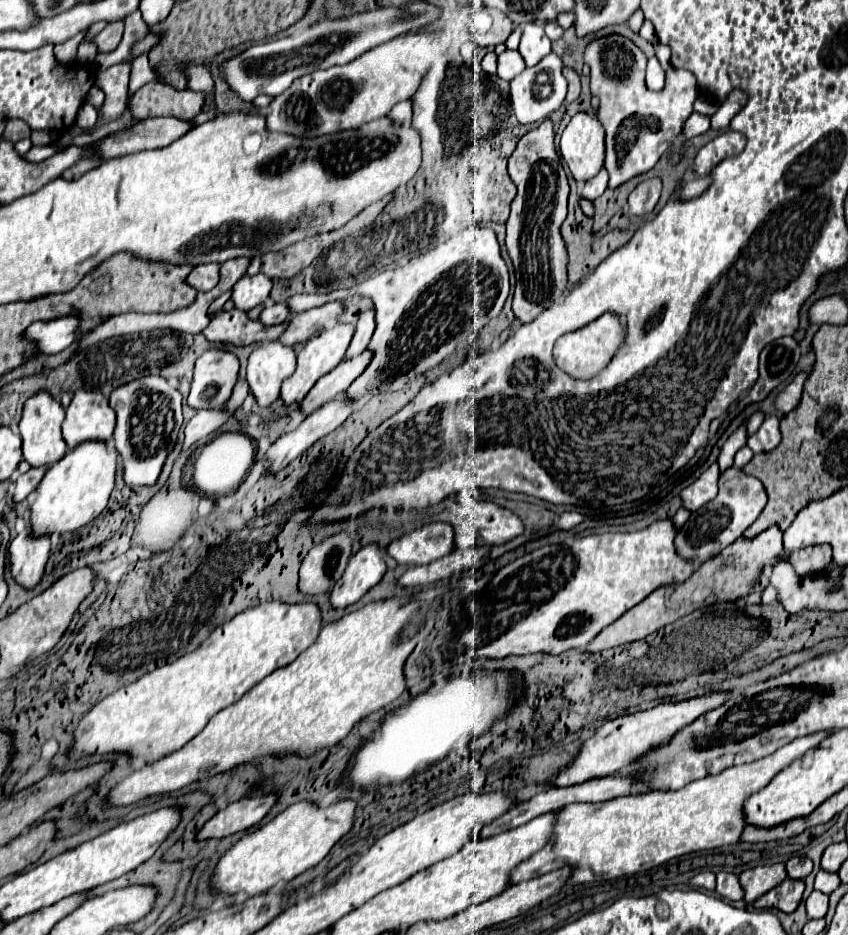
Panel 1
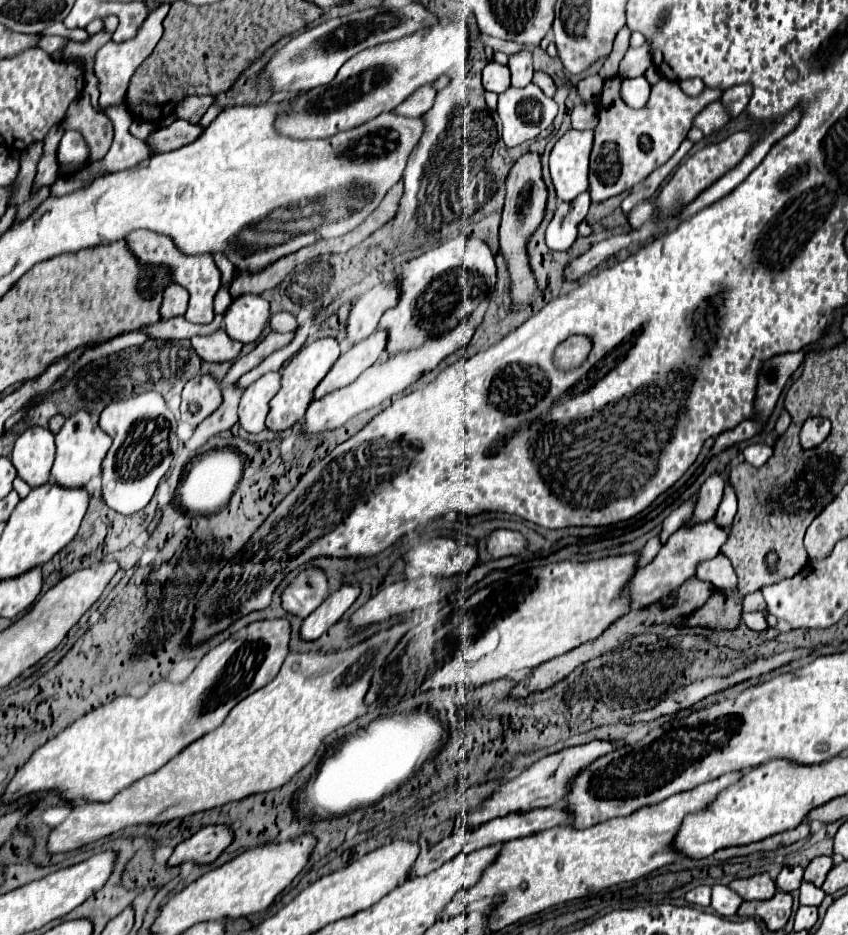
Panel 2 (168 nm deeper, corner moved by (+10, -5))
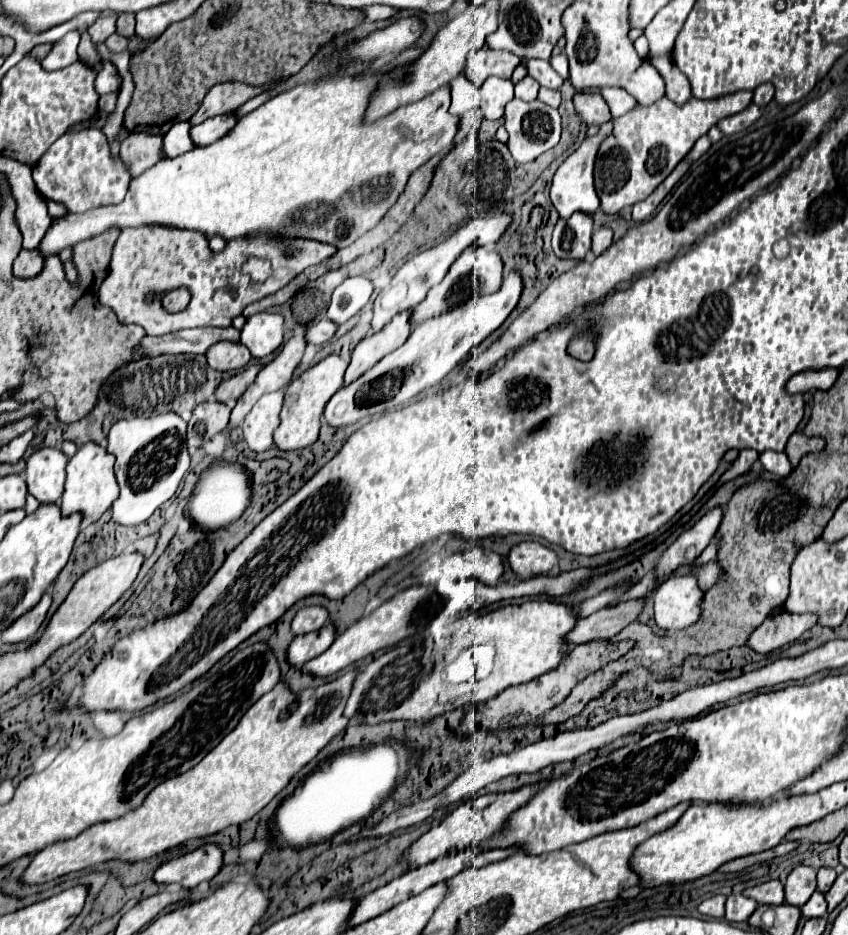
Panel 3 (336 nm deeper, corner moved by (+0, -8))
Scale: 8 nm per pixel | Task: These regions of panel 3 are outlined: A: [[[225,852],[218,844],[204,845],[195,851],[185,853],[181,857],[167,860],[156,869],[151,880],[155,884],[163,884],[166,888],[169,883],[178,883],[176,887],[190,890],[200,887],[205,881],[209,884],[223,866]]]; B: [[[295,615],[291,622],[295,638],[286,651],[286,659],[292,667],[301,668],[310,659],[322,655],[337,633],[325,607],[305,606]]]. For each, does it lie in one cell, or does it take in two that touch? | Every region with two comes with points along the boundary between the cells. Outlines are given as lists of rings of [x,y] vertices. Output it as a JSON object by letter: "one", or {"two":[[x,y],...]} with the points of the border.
{"A":"one","B":{"two":[[329,618],[318,630],[299,634],[295,637]]}}

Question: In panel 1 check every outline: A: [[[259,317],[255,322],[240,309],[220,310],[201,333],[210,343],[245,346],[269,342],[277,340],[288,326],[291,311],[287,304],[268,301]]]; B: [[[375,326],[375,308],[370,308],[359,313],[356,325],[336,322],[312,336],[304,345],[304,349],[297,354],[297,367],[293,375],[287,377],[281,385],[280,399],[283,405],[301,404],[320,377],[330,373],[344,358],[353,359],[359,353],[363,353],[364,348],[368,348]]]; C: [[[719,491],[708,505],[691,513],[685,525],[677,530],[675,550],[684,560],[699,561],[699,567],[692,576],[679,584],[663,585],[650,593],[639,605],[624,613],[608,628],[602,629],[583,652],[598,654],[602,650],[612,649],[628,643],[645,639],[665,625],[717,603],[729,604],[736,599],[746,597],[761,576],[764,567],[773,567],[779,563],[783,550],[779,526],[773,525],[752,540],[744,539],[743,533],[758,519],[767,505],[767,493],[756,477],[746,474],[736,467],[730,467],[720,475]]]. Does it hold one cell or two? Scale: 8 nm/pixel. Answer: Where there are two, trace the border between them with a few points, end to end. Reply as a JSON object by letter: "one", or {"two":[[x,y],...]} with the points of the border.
{"A":{"two":[[258,321],[267,325],[287,322]]},"B":{"two":[[355,325],[353,335],[345,350],[345,357]]},"C":{"two":[[742,536],[720,552],[699,564]]}}

